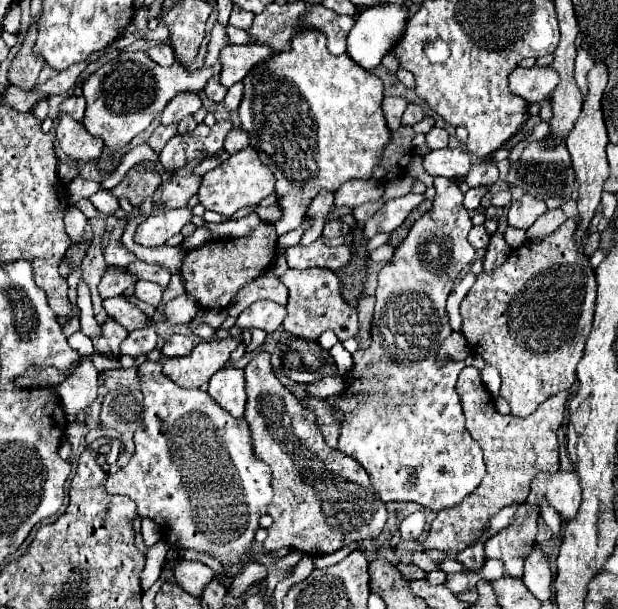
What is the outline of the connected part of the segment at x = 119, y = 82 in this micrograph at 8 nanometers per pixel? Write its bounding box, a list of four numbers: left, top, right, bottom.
[84,21,230,153]

